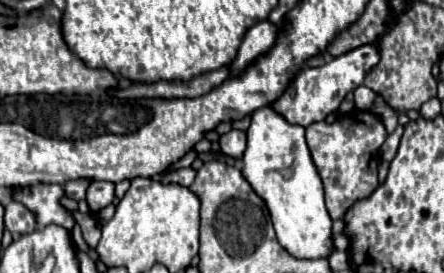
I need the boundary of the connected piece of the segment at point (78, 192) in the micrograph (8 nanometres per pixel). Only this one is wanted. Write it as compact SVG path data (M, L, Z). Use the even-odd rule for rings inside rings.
M71 180L65 184L65 194L73 200L83 200L89 184L91 184L89 180Z

